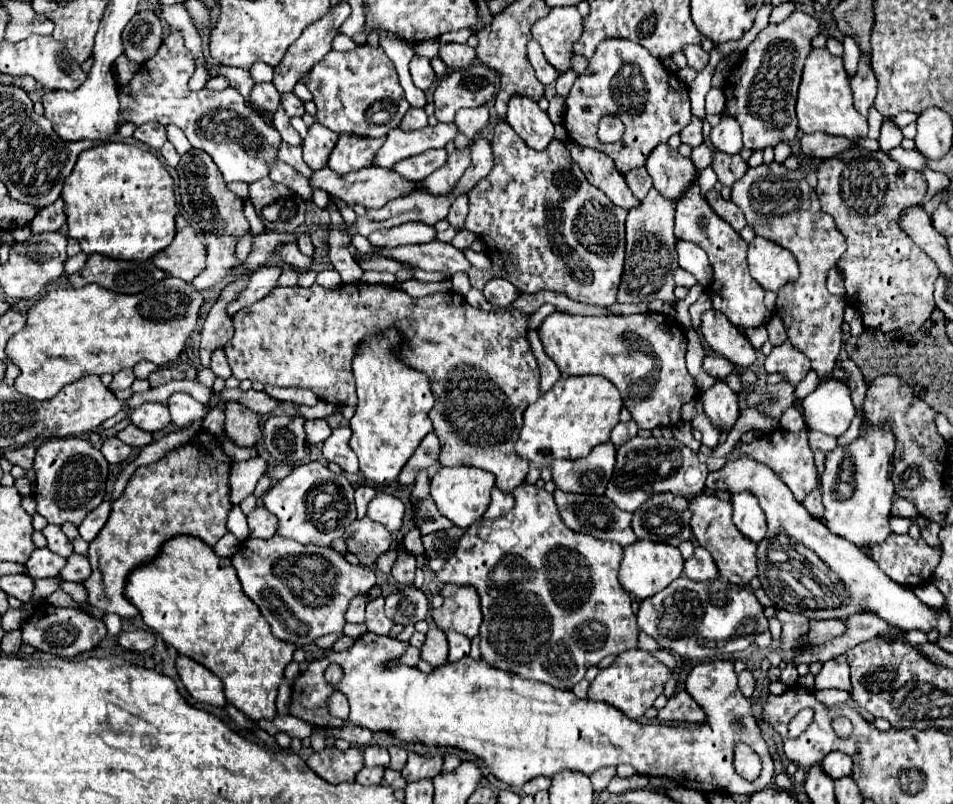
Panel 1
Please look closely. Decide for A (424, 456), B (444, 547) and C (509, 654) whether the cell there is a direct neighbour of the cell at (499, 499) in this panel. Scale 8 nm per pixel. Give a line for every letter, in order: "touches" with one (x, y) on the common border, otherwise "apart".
A: apart
B: apart
C: touches (503, 514)

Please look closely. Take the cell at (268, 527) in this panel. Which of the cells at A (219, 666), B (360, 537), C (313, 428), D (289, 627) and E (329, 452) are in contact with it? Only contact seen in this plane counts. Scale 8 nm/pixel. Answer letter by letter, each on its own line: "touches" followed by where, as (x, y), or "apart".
A: apart
B: apart
C: apart
D: touches (260, 537)
E: apart

